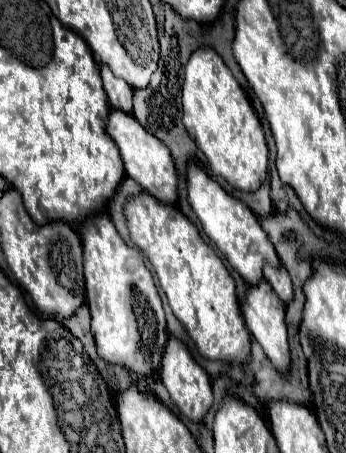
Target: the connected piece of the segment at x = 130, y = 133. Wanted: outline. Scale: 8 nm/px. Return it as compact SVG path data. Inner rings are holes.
M112 109L106 129L108 129L108 135L114 139L114 143L118 145L126 175L132 177L138 185L142 185L158 201L174 203L178 199L178 189L176 189L178 179L176 179L172 155L166 149L166 145L162 141L158 141L152 133L148 133L130 113L124 113L120 109Z

